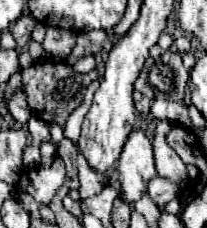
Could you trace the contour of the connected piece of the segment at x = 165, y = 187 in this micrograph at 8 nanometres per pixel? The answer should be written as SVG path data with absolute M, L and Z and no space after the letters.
M154 176L148 182L148 194L154 200L154 204L164 206L164 204L168 204L170 200L174 200L178 196L178 186L174 182L170 182L168 178Z

